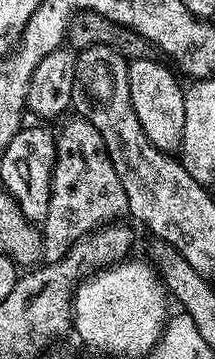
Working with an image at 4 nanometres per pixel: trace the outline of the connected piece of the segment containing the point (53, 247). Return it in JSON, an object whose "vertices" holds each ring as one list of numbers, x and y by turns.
{"vertices":[[71,116,66,119,63,131,55,139,55,167,51,173,51,199,47,215,41,223,43,232,44,263,56,262,69,252,69,248,81,236,93,232,99,226,122,219,127,214,127,197,117,176,117,168,107,155,101,132,84,118]]}

